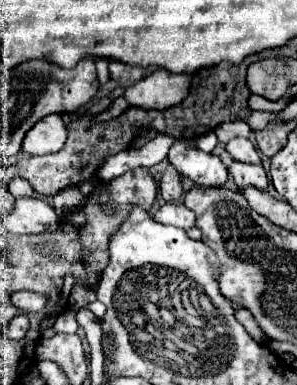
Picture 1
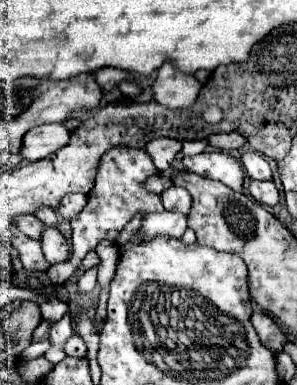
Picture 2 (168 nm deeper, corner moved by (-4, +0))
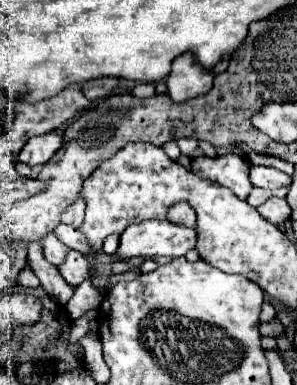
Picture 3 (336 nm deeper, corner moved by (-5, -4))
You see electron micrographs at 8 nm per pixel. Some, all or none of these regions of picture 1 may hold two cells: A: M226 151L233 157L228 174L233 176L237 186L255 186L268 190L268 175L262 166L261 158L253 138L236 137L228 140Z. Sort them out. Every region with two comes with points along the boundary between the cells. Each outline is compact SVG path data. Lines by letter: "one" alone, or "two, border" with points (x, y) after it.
A: two, border (233, 159), (249, 163), (259, 163)

